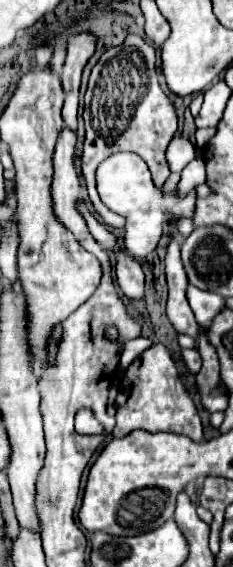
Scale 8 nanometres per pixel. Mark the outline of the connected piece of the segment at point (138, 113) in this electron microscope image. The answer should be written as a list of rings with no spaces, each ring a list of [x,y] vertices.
[[[128,36],[126,42],[128,48],[136,48],[148,64],[140,64],[144,60],[136,60],[130,52],[124,52],[126,56],[120,56],[118,60],[112,60],[108,64],[108,80],[104,82],[104,94],[86,94],[84,96],[84,120],[86,120],[86,142],[84,142],[84,154],[82,154],[82,176],[88,186],[88,196],[96,208],[96,212],[102,216],[102,222],[114,228],[124,228],[124,216],[114,214],[108,210],[96,188],[96,170],[102,160],[116,152],[134,152],[142,156],[142,160],[148,164],[148,170],[152,174],[154,186],[162,188],[166,178],[170,176],[168,162],[166,162],[166,146],[170,144],[178,124],[176,124],[176,112],[172,102],[166,94],[162,94],[162,88],[156,78],[154,62],[156,62],[156,50],[138,36]]]

